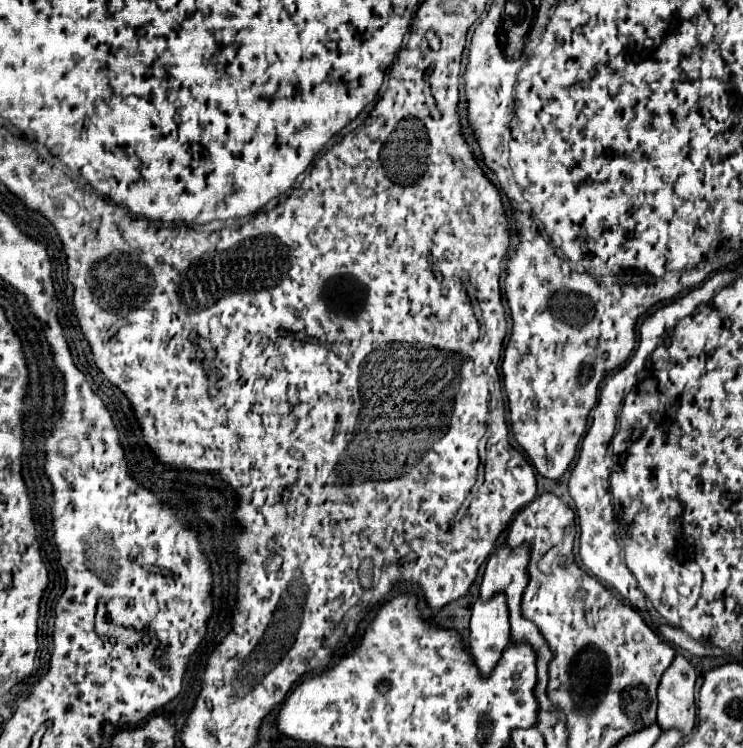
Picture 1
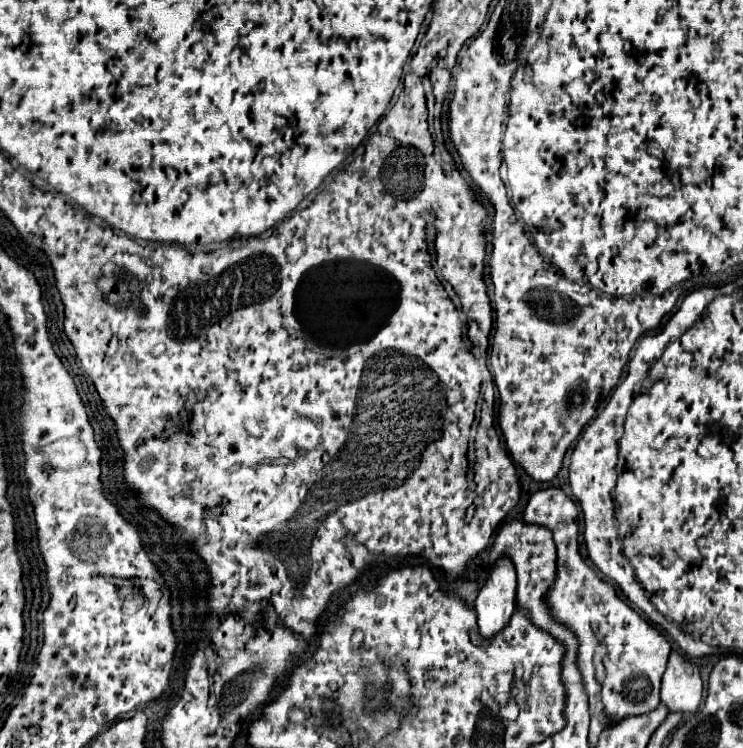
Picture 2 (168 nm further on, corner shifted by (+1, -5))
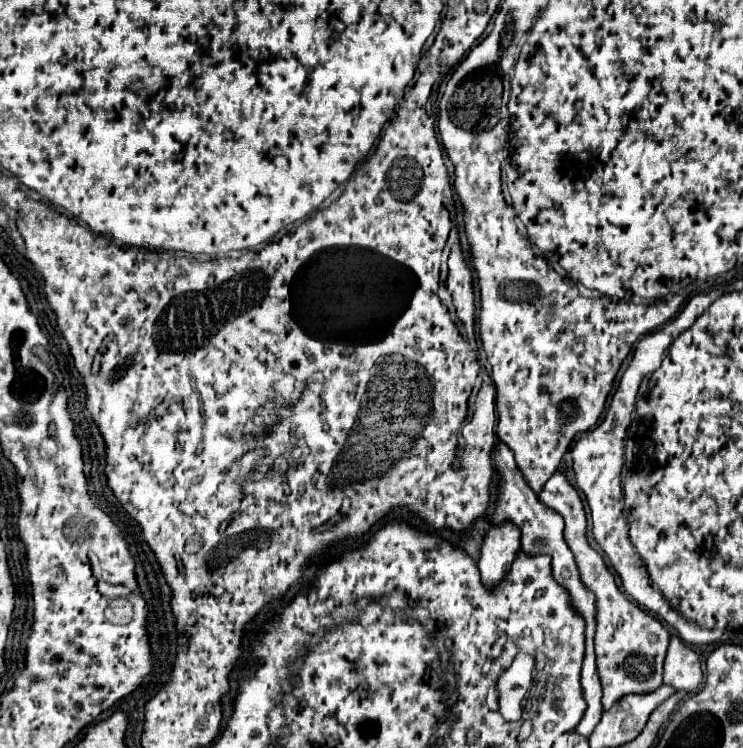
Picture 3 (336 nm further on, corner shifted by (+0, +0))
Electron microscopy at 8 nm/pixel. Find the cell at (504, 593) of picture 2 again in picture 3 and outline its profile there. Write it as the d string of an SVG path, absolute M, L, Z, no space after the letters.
M513 523L491 527L485 533L479 557L479 571L485 587L495 587L503 579L519 547L521 547L521 531L517 531L517 525Z

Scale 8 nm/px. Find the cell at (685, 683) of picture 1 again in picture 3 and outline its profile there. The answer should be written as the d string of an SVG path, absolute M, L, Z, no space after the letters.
M671 635L669 651L665 657L663 683L691 693L701 685L701 681L703 681L703 671L697 653L691 647L687 647L677 635Z

